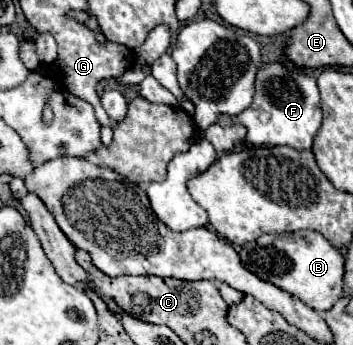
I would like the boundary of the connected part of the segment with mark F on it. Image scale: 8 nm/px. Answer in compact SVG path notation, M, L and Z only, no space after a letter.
M290 63L262 65L256 75L256 93L252 105L240 115L220 115L218 119L220 125L228 125L230 121L238 121L248 127L248 145L286 145L296 151L310 151L314 145L314 137L322 127L322 109L316 79L304 71L298 71Z

